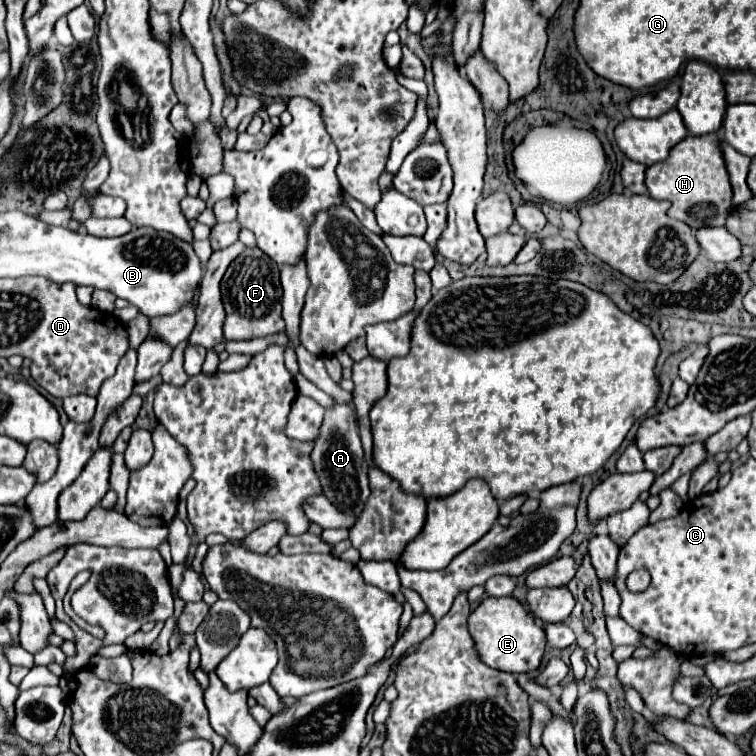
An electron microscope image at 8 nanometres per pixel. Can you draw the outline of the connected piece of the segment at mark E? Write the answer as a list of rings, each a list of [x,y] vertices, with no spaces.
[[[486,597],[468,617],[468,631],[482,663],[506,673],[536,671],[546,647],[546,635],[514,597]]]

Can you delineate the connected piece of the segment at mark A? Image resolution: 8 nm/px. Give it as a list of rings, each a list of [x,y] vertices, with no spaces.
[[[336,403],[334,409],[326,411],[320,437],[316,439],[312,451],[312,461],[320,477],[326,499],[346,513],[360,515],[370,495],[370,489],[368,489],[368,463],[362,453],[362,443],[360,443],[356,419],[352,415],[352,407]]]

